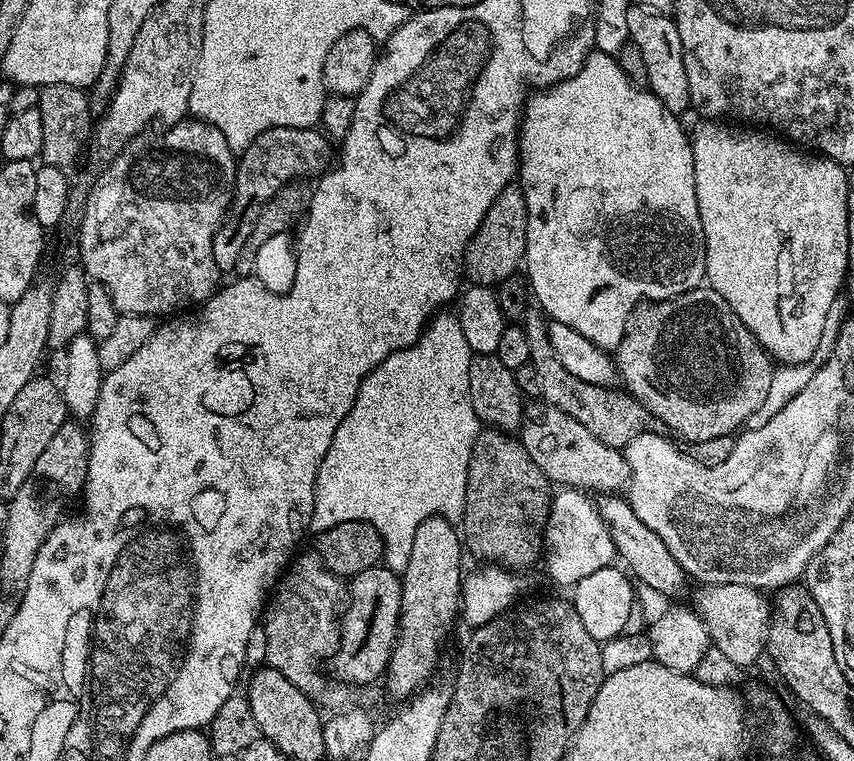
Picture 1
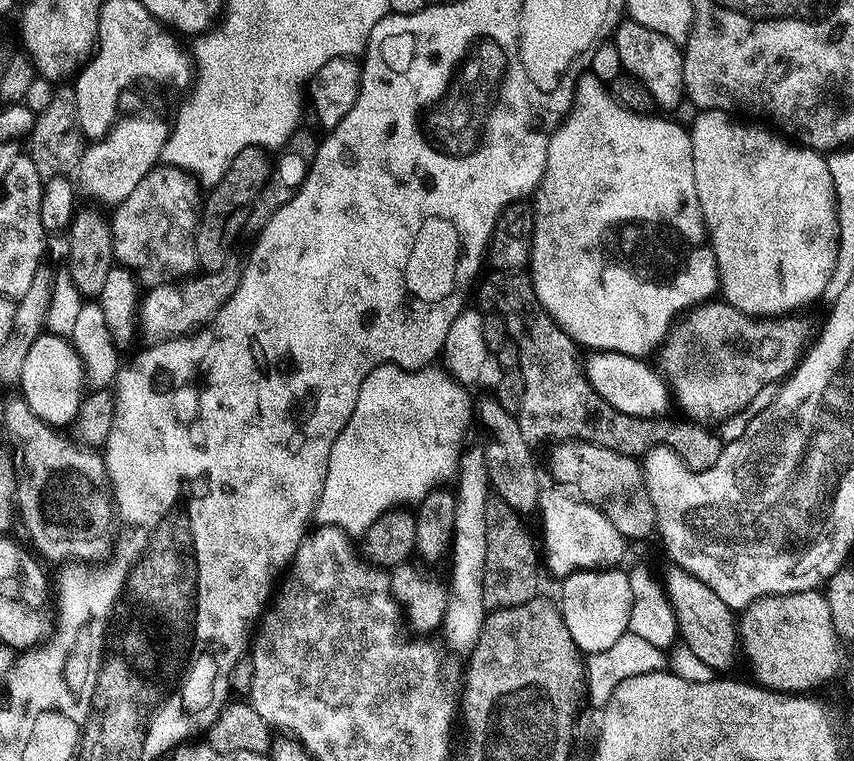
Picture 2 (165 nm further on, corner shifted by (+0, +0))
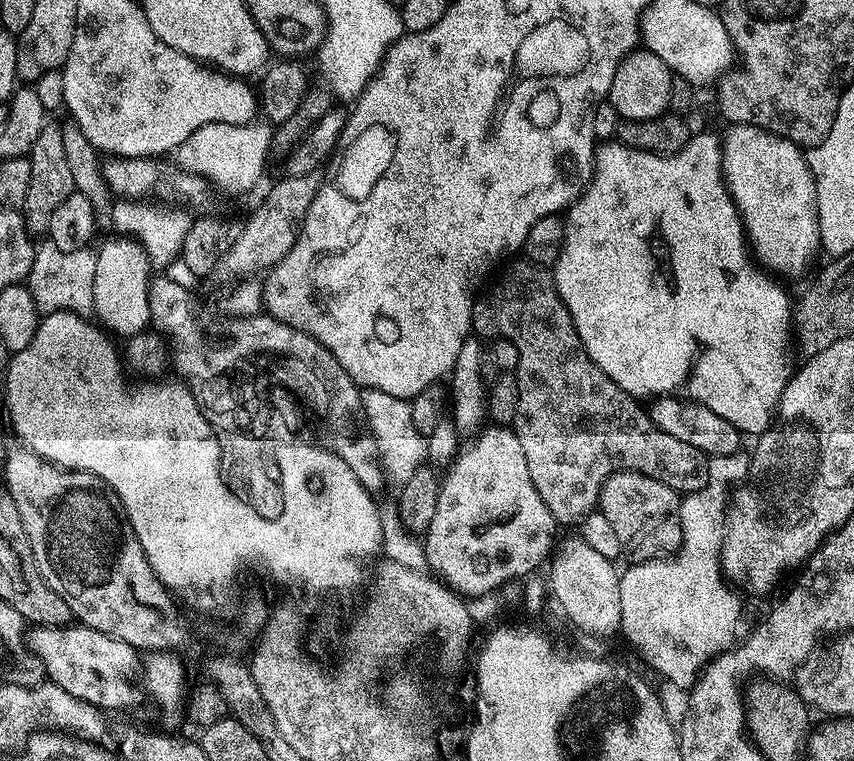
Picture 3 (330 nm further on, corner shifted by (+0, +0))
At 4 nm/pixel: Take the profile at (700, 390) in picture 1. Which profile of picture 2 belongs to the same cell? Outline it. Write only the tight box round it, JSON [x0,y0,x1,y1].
[658,302,814,426]

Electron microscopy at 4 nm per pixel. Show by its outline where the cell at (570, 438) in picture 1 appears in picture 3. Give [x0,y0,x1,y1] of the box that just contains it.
[598,471,682,561]

